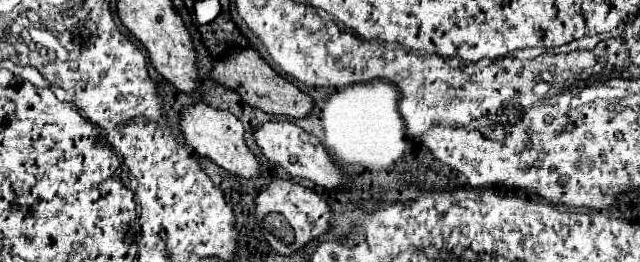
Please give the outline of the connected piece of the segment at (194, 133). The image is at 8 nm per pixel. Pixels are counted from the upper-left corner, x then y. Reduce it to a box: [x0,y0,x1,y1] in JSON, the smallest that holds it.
[180,102,262,178]

